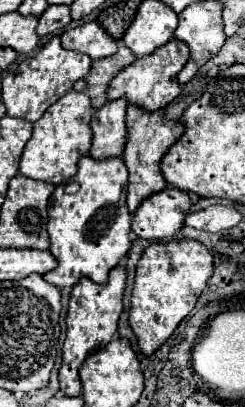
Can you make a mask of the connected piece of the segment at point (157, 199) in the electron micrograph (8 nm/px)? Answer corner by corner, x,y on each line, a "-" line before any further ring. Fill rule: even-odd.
164,188
156,192
138,206
132,216
132,230
140,238
148,240
168,240
174,238
190,210
190,196
178,188

